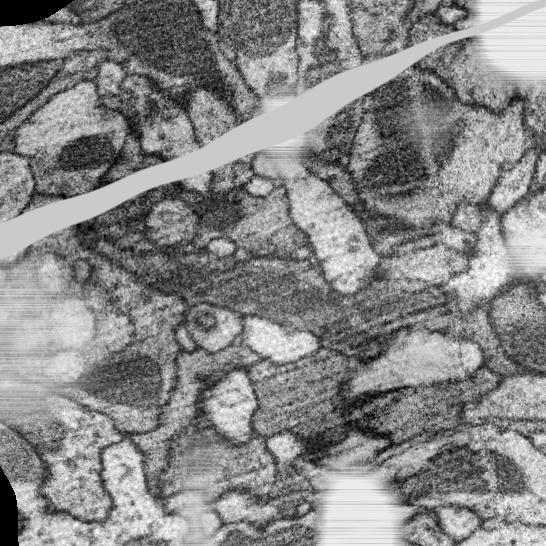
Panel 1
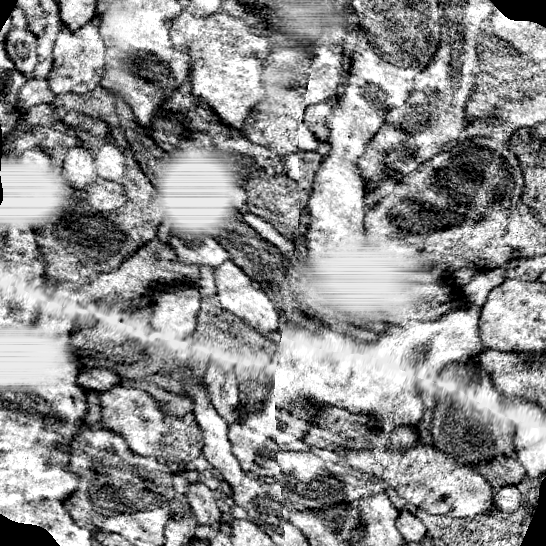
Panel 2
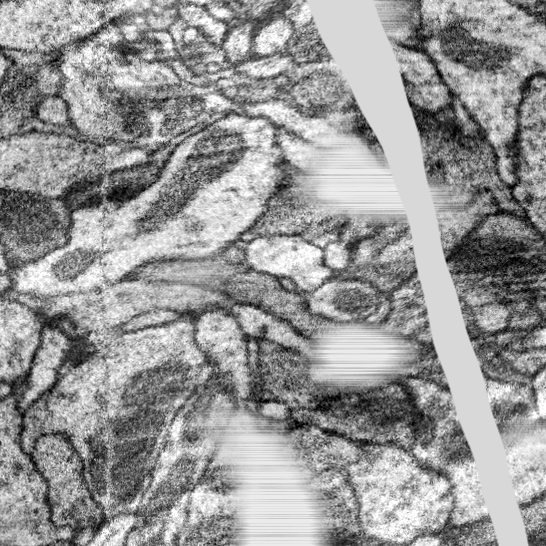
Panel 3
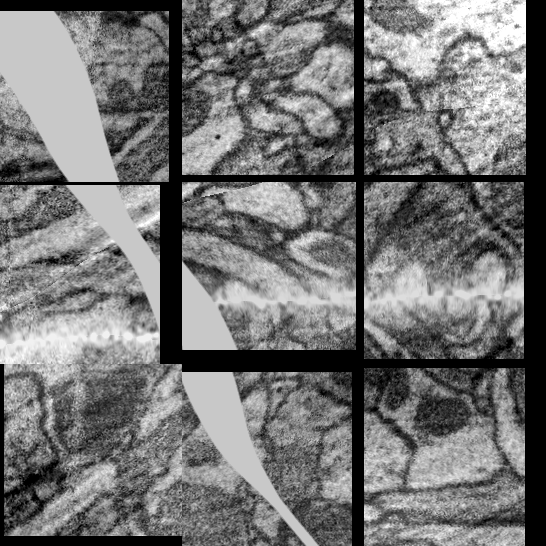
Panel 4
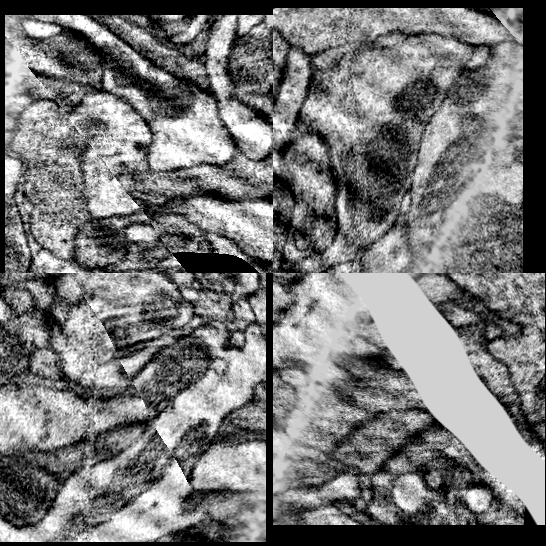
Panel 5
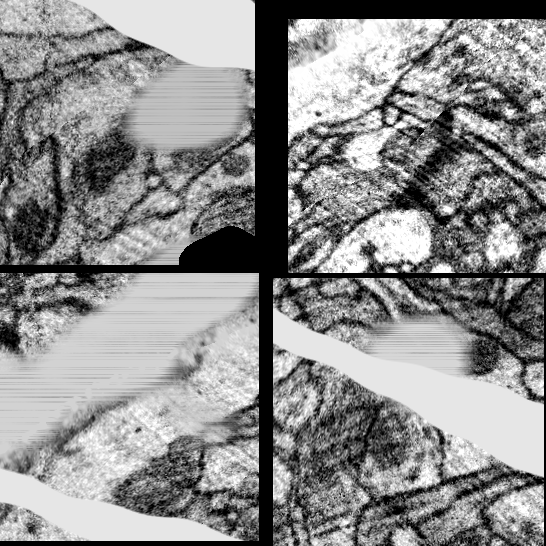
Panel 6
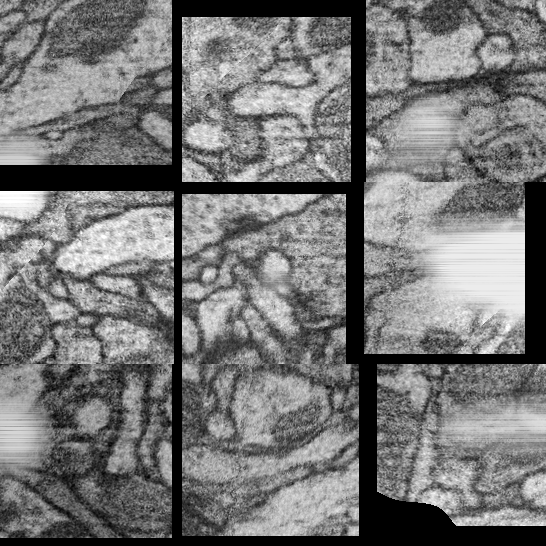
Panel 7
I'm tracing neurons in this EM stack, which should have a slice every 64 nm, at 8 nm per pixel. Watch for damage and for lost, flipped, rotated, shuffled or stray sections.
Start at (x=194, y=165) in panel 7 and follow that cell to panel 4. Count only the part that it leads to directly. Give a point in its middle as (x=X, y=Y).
(x=79, y=491)

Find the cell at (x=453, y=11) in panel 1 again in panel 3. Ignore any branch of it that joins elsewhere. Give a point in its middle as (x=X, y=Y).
(x=81, y=539)

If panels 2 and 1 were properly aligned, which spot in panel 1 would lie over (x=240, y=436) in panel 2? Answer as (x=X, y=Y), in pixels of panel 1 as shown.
(x=331, y=456)

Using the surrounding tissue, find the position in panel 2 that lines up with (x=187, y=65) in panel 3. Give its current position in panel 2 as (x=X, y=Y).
(x=254, y=542)

